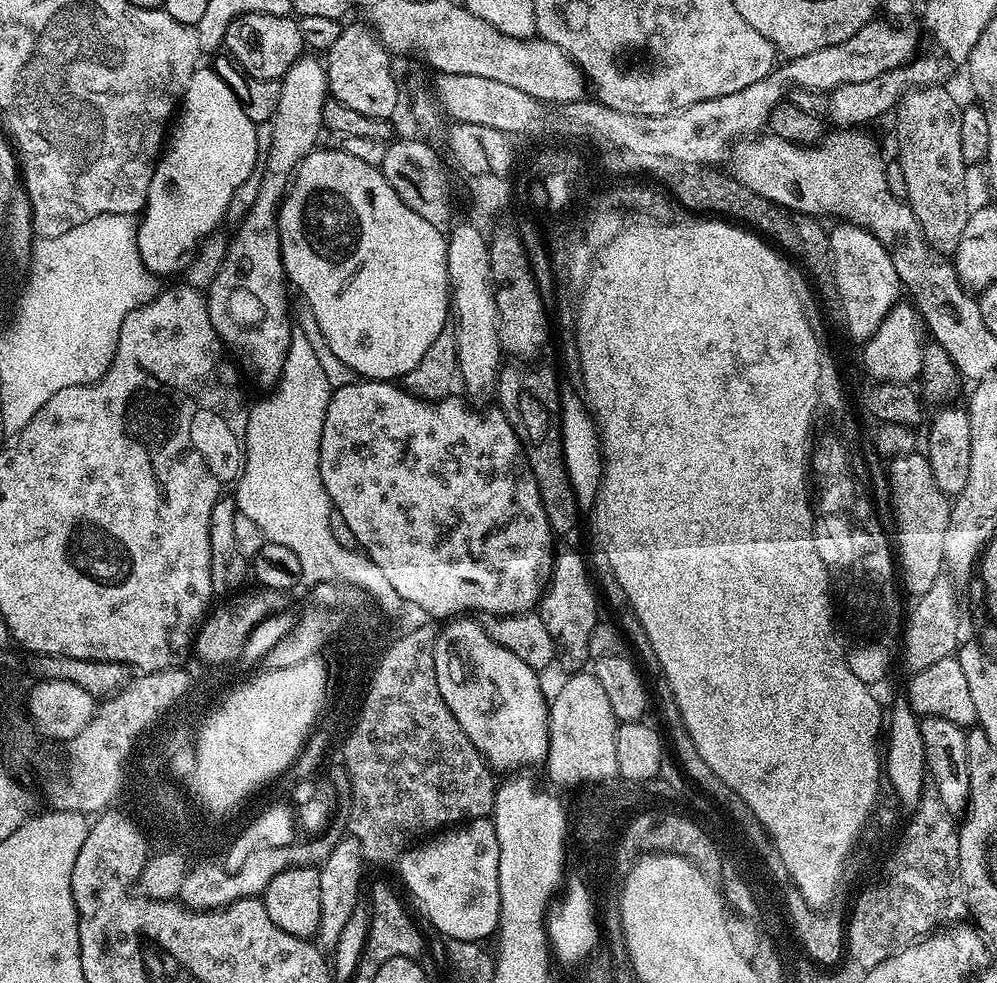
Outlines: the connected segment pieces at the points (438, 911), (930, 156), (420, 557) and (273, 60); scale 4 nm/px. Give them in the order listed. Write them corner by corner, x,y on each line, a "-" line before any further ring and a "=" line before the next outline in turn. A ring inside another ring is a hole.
481,818
437,831
431,838
400,853
398,865
405,886
420,903
425,918
444,938
484,942
491,932
493,935
499,929
499,849
491,819
=
925,84
923,86
912,86
901,95
896,101
894,109
894,117
896,116
896,148
900,151
898,162
902,166
902,175
906,178
906,203
910,206
910,210
914,210
914,218
918,218
918,226
922,226
922,234
926,238
926,242
932,247
933,252
941,254
955,253
958,242
962,238
962,230
966,230
966,222
968,221
968,213
970,205
968,205
968,196
964,193
964,171
966,165
962,158
961,138
960,138
960,113
961,105
956,105
956,100
950,93
940,84
=
361,379
335,389
326,406
326,418
322,426
322,486
326,486
326,494
332,500
333,509
340,511
342,517
346,518
346,523
357,538
364,555
371,558
374,566
382,569
382,573
386,574
387,580
394,586
405,605
413,604
414,607
421,608
428,618
480,614
476,612
485,612
492,616
491,618
499,618
531,612
539,605
548,577
552,575
554,533
546,518
534,474
526,462
526,454
522,450
518,434
514,434
514,426
510,426
504,411
498,406
492,406
479,412
467,404
467,399
464,400
459,400
456,394
449,394
444,400
419,400
418,397
411,396
399,383
386,380
=
242,14
226,26
223,42
227,55
233,56
254,78
280,80
294,66
294,62
305,55
302,30
292,16
274,14

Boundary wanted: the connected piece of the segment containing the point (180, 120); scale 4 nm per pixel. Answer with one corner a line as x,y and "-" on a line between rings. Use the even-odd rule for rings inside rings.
197,67
196,73
190,78
190,86
186,86
184,99
178,105
178,115
171,125
162,155
157,159
156,169
150,178
148,201
136,225
138,254
153,276
165,278
175,272
183,273
197,249
226,220
232,195
238,186
242,186
242,182
246,182
250,173
257,171
256,132
257,125
246,118
246,110
240,108
230,86
226,86
226,82
222,82
222,78
211,67

